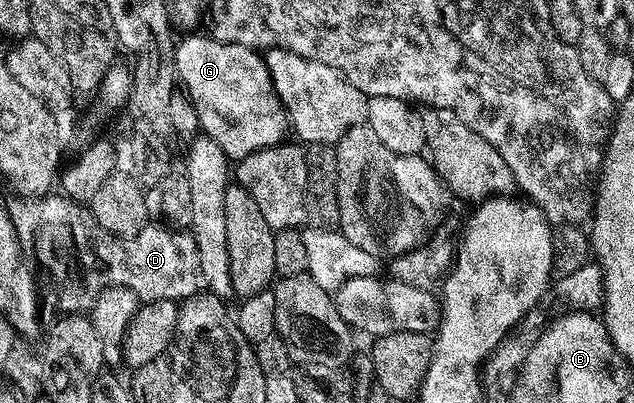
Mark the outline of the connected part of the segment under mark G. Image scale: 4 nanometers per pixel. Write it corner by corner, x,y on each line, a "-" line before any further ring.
195,34
193,37
186,37
186,39
177,44
174,49
174,69
177,75
177,78
180,80
181,86
182,83
184,86
185,94
189,95
191,103
194,104
194,111
198,114
198,125
199,128
208,136
212,137
212,141
216,141
216,145
220,145
220,149
224,149
226,158
231,161
237,161
248,157
252,154
253,151
259,151
265,147
277,147
279,143
283,142
288,135
288,120
286,117
286,110
282,108
282,102
278,100
278,94
274,88
274,82
272,77
268,73
266,68
266,60
261,54
253,47
245,47
239,43
221,43
216,41
212,37
207,37
205,34
198,35

